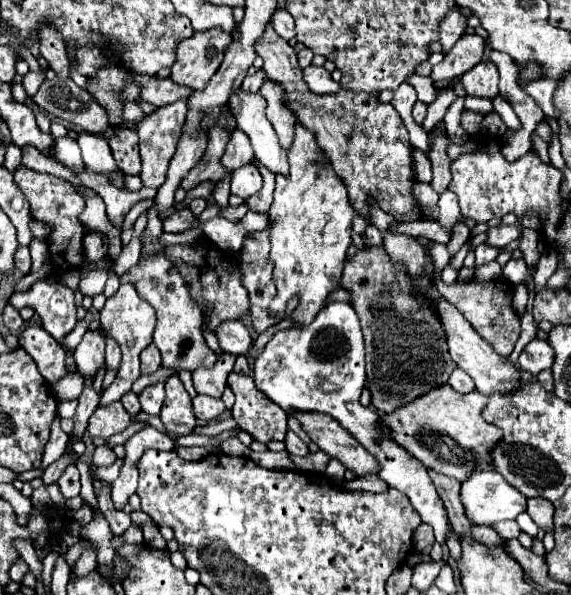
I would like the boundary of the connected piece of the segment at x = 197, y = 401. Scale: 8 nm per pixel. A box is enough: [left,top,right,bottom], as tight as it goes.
[192,395,226,421]

